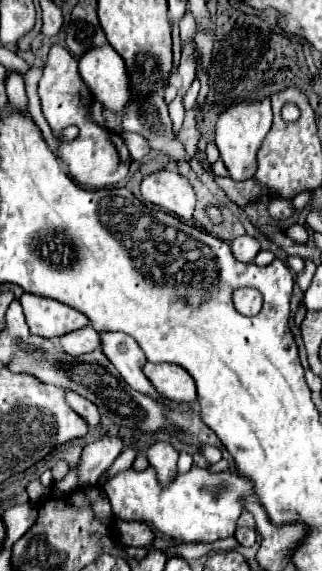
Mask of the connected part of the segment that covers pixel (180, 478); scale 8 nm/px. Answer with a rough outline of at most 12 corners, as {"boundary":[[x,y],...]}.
{"boundary":[[154,468],[104,492],[124,522],[180,542],[234,536],[254,494],[240,474],[192,468],[158,486]]}

